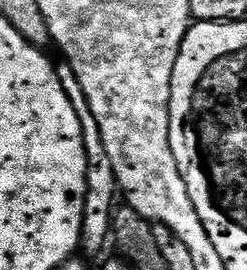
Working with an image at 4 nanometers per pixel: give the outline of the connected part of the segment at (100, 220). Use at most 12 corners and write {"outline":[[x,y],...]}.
{"outline":[[56,64],[83,127],[87,195],[81,245],[97,253],[111,237],[115,167],[73,69]]}

